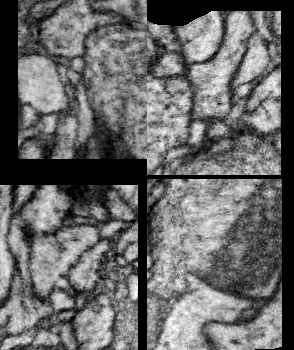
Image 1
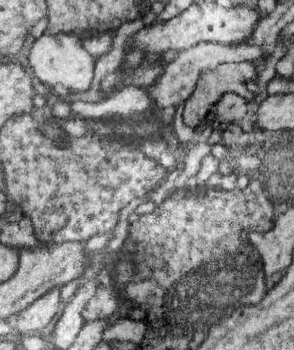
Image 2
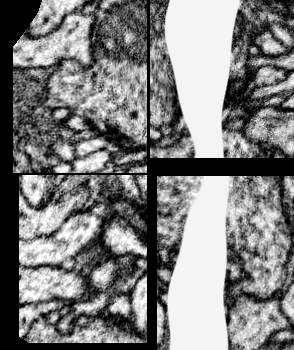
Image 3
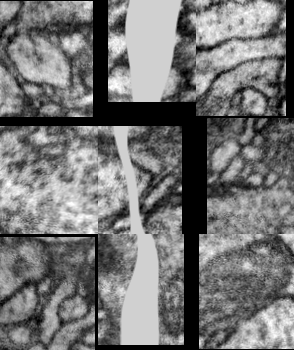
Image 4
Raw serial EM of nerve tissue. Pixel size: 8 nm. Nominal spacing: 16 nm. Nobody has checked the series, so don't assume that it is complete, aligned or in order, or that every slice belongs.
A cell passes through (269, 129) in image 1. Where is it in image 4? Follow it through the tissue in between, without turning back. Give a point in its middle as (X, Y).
(77, 306)

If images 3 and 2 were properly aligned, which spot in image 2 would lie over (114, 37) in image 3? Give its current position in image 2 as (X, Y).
(238, 266)

